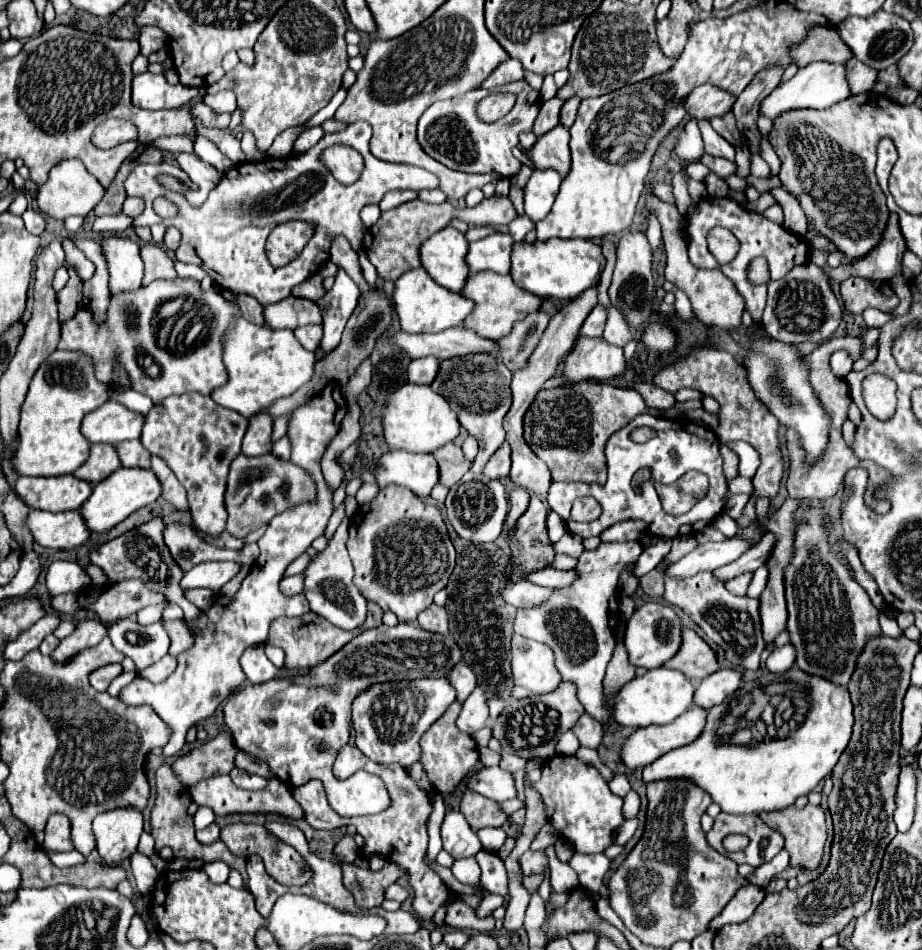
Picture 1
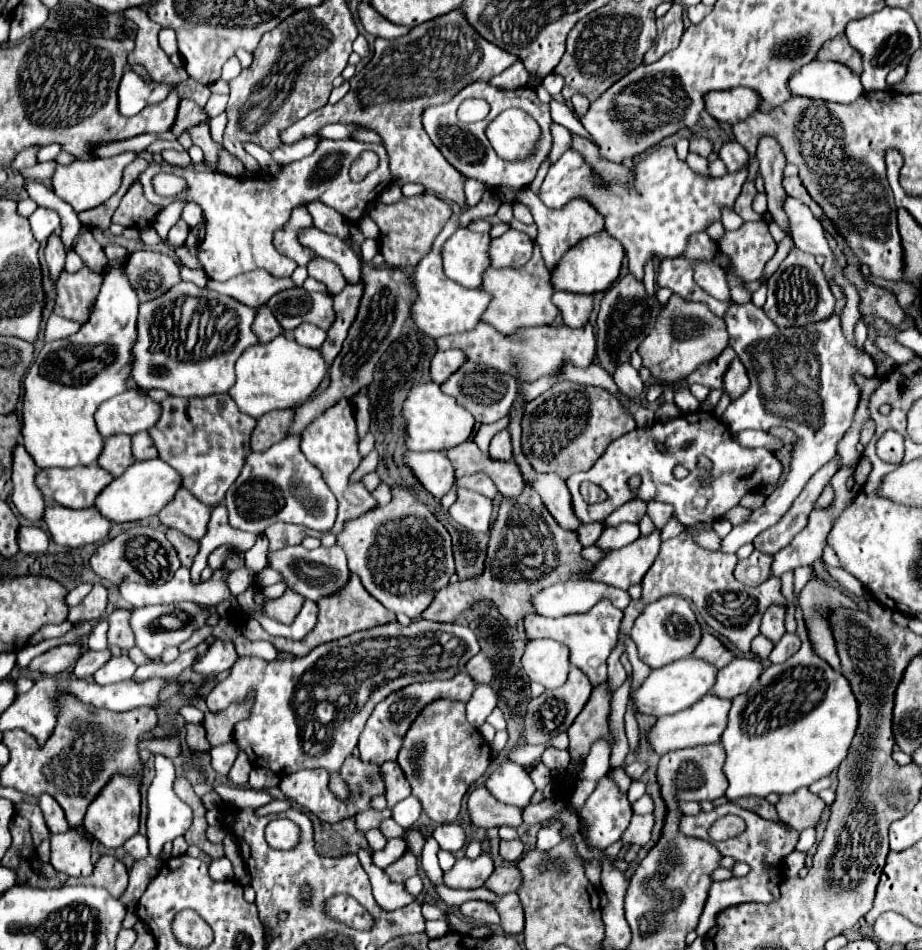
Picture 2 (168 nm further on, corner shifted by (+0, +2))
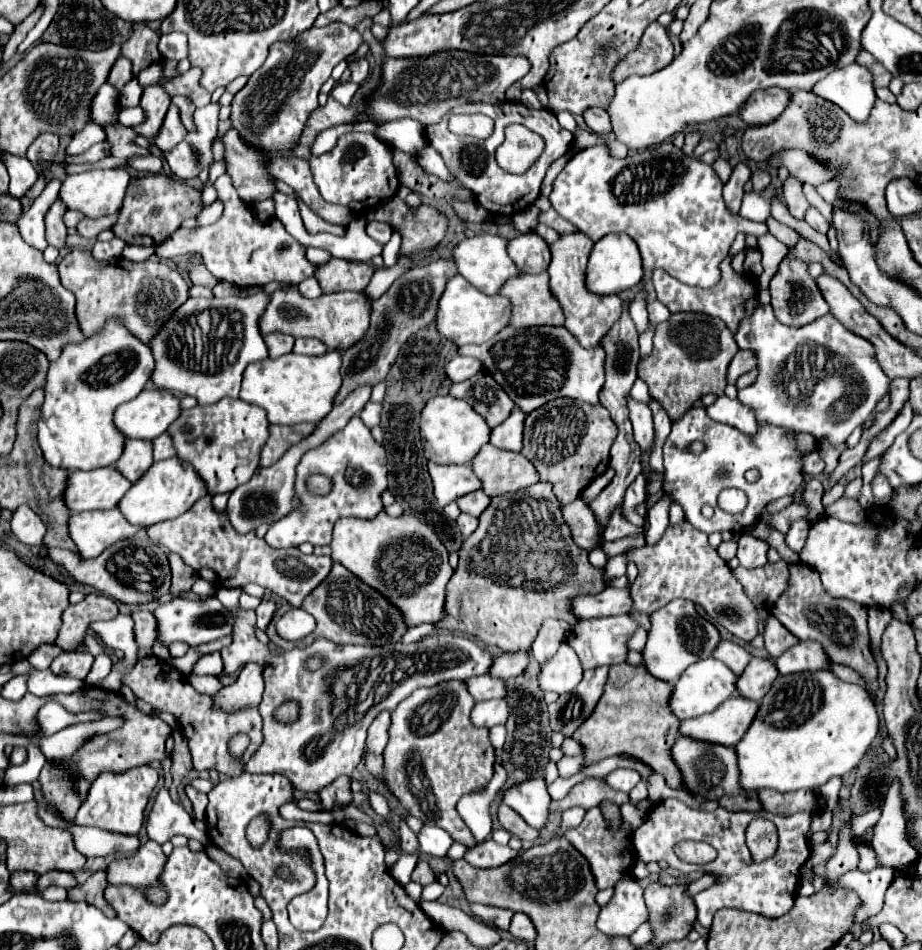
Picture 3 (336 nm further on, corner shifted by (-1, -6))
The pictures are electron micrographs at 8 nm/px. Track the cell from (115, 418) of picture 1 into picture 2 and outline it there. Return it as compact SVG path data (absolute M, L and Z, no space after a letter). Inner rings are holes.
M125 391L109 401L105 401L97 413L95 421L103 437L127 433L135 435L139 431L149 431L157 417L161 415L161 405L151 397L143 397L139 391Z

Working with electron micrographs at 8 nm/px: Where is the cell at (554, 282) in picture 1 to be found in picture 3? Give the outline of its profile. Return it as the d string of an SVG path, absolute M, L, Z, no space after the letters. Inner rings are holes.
M614 233L594 243L586 267L586 287L590 289L590 293L598 293L598 295L620 293L640 283L640 279L642 279L642 259L638 247L634 245L634 241L630 241L630 237L622 233Z

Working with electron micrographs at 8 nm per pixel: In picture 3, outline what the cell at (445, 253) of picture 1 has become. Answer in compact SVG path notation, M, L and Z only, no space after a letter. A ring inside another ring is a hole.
M476 235L472 239L462 239L454 249L452 249L452 259L456 263L456 271L458 275L462 275L466 281L470 281L470 285L474 285L476 289L482 289L482 293L486 295L494 295L498 293L498 289L502 287L502 283L512 277L518 275L520 271L516 269L516 265L512 263L512 259L506 253L506 239L498 237L498 235Z

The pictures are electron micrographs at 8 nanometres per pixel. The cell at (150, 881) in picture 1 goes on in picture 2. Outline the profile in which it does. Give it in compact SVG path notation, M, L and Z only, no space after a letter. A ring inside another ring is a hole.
M137 833L133 837L129 837L125 841L125 851L129 851L135 859L141 859L141 857L147 857L149 855L149 847L147 847L147 837Z

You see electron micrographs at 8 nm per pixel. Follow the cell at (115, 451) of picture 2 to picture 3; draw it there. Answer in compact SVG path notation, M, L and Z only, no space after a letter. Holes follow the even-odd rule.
M128 439L124 445L122 457L116 461L116 469L132 483L136 483L142 473L152 465L152 443L150 441L138 441Z

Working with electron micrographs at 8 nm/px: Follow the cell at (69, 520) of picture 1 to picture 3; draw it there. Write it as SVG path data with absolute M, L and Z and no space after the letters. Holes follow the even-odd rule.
M118 509L94 511L94 513L72 513L68 519L70 539L76 543L84 559L98 557L112 543L132 537L140 527L130 525Z

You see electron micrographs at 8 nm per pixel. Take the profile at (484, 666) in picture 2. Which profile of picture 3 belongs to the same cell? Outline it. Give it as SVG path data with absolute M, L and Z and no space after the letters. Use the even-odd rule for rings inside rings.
M526 651L498 655L498 657L494 657L494 665L490 665L490 675L498 677L498 679L516 677L518 673L524 671L526 663L528 663L528 653Z

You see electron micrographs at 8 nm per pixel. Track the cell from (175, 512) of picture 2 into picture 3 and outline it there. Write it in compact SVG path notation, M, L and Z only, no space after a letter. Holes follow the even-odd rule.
M210 495L198 499L178 519L160 521L148 527L148 537L154 543L178 553L200 577L208 579L214 587L242 587L246 583L258 583L270 589L274 595L286 599L292 607L302 607L302 601L328 577L332 569L332 557L304 555L298 549L274 549L258 539L256 533L240 535L230 525L226 513L216 513Z

